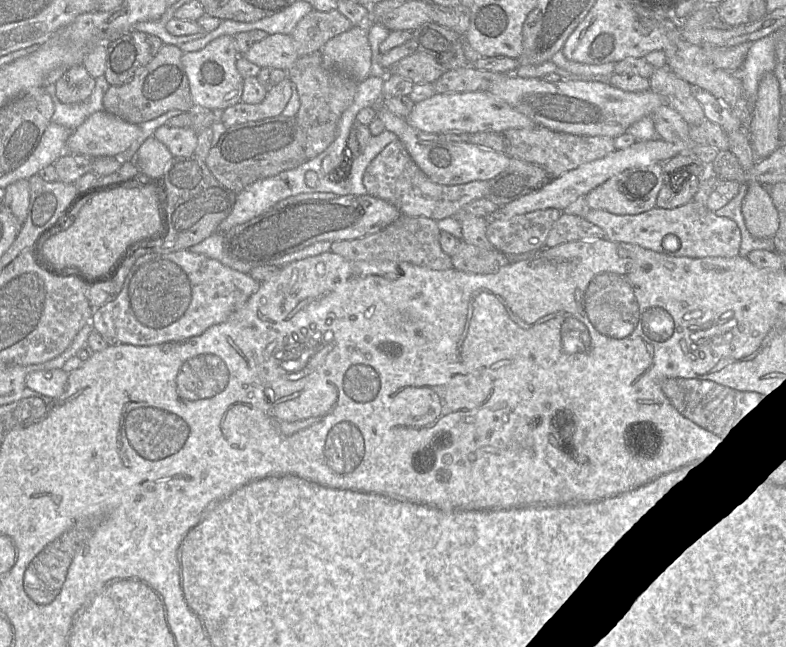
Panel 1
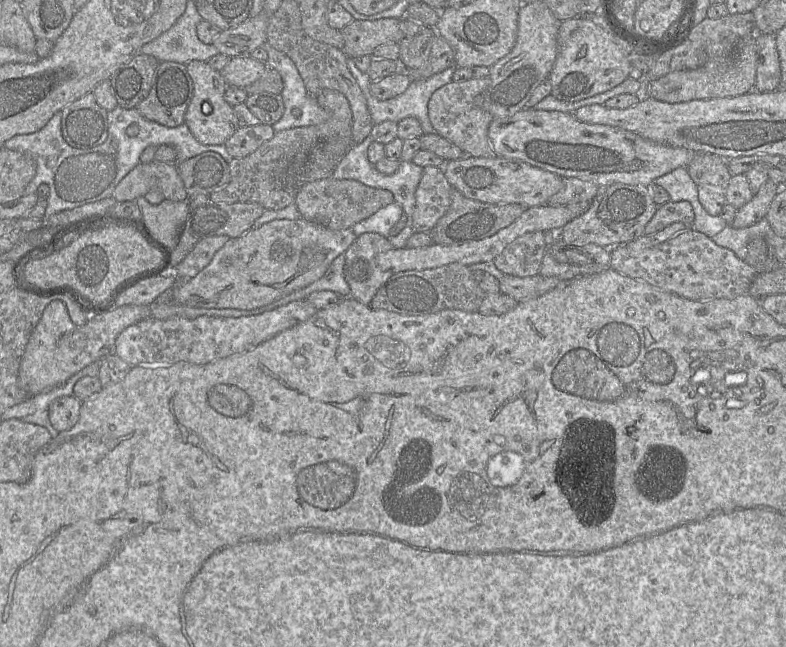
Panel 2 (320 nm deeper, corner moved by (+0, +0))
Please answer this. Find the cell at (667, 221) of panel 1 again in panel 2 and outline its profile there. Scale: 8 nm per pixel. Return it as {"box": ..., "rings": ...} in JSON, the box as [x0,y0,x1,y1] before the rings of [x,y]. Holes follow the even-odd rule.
{"box":[610,227,758,300],"rings":[[[692,227],[653,247],[631,251],[623,244],[611,248],[610,253],[613,270],[689,300],[734,299],[748,293],[758,274],[754,267],[737,257],[734,252],[717,245],[712,238]]]}

